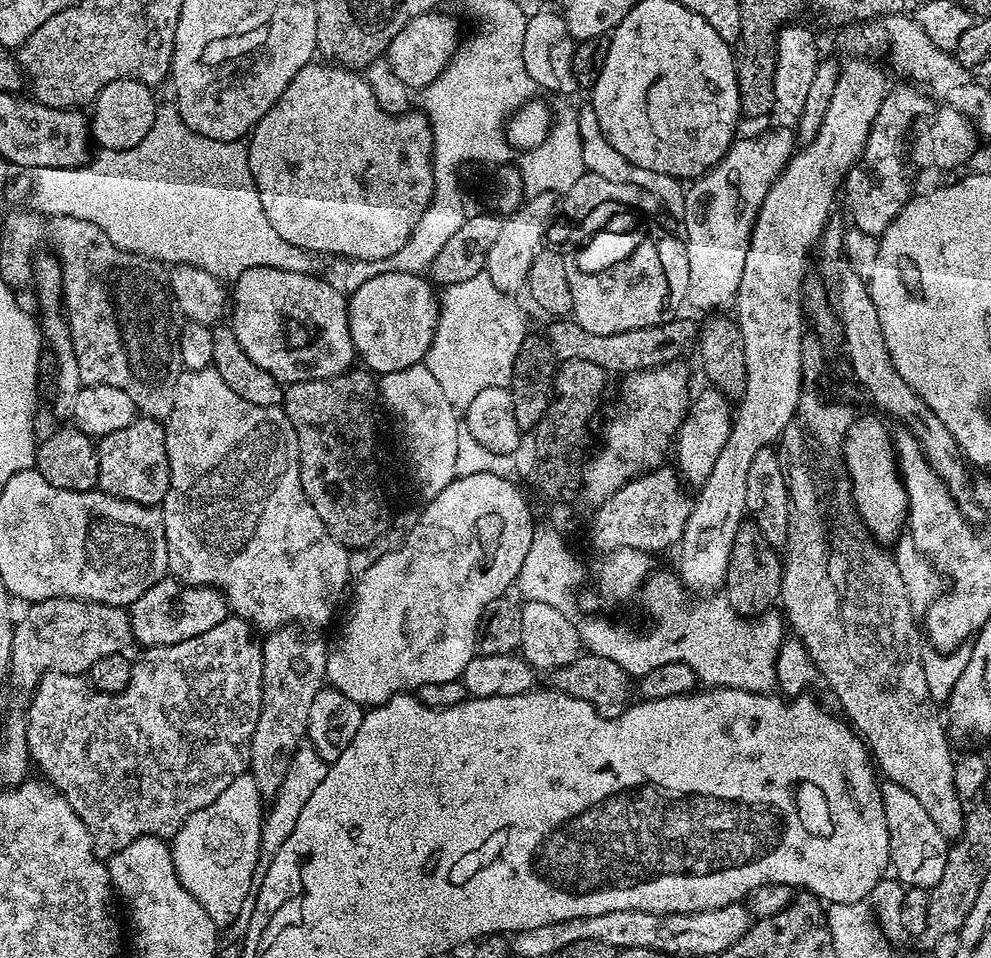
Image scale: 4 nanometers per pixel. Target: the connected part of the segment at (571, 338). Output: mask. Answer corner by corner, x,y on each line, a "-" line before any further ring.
556,318
551,321
546,339
552,347
553,357
557,361
581,360
594,362
605,374
620,372
641,372
644,368
661,368
664,364
674,364
681,359
680,355
688,347
695,345
698,340
698,328
688,320
673,318
662,324
655,324
649,328
635,328
618,334
603,336
590,334
582,330
582,326
572,318

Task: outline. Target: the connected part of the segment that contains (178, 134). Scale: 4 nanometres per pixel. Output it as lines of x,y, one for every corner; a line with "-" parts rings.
161,103
156,109
154,126
150,130
150,134
146,134
146,138
142,138
142,142
138,142
138,146
120,150
120,172
116,174
116,194
118,194
116,196
116,216
118,216
118,220
116,220
116,232
120,232
119,249
126,249
130,253
138,253
166,264
198,266
200,269
214,274
215,277
225,282
235,281
237,276
242,275
242,273
251,268
281,268
282,270
290,270
291,272
306,273
313,271
313,257
309,253
287,244
276,233
274,226
270,226
270,222
266,218
266,210
262,210
262,198
258,194
256,183
253,180
253,174
250,173
247,147
240,140
216,141
204,137
197,132
193,132
184,124
175,103

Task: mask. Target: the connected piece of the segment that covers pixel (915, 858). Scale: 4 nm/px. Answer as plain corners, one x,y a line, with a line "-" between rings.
886,780
881,783
880,797
883,802
883,813
886,814
888,837
891,850
889,861
894,869
901,866
907,874
914,876
915,883
923,883
928,889
932,889
941,880
945,873
945,862
950,847
949,839
938,830
934,820
923,809
918,798
906,791
897,783

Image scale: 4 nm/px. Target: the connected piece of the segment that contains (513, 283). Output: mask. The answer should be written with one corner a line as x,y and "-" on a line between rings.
544,191
536,196
527,197
516,212
504,218
501,232
494,240
494,245
488,250
485,266
485,271
496,288
505,293
516,294
516,291
519,289
521,291
525,287
530,266
545,243
559,200
557,193

